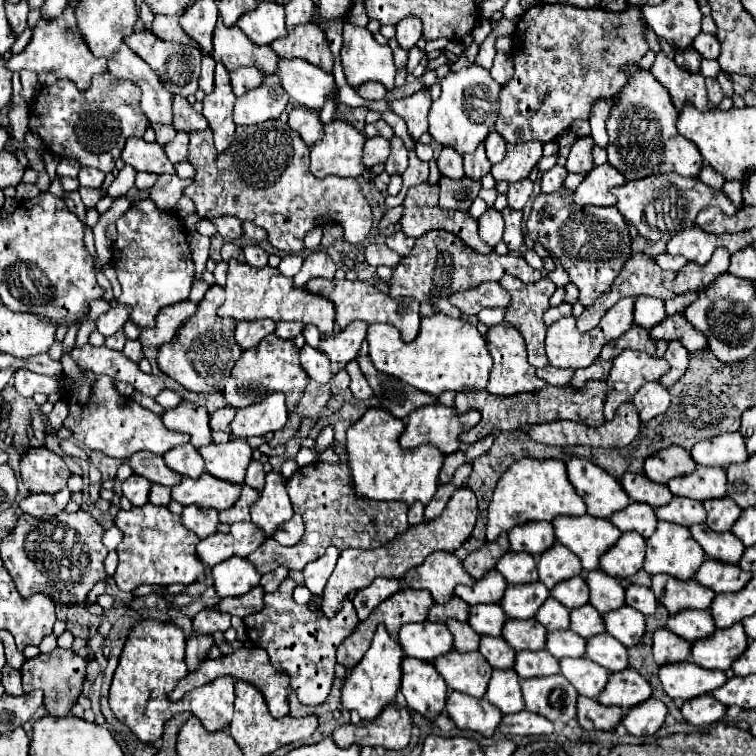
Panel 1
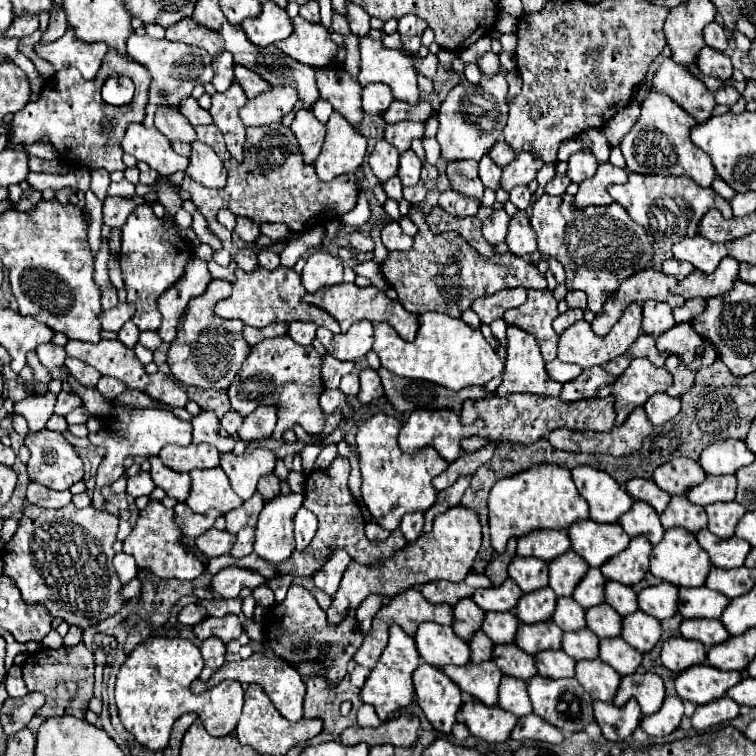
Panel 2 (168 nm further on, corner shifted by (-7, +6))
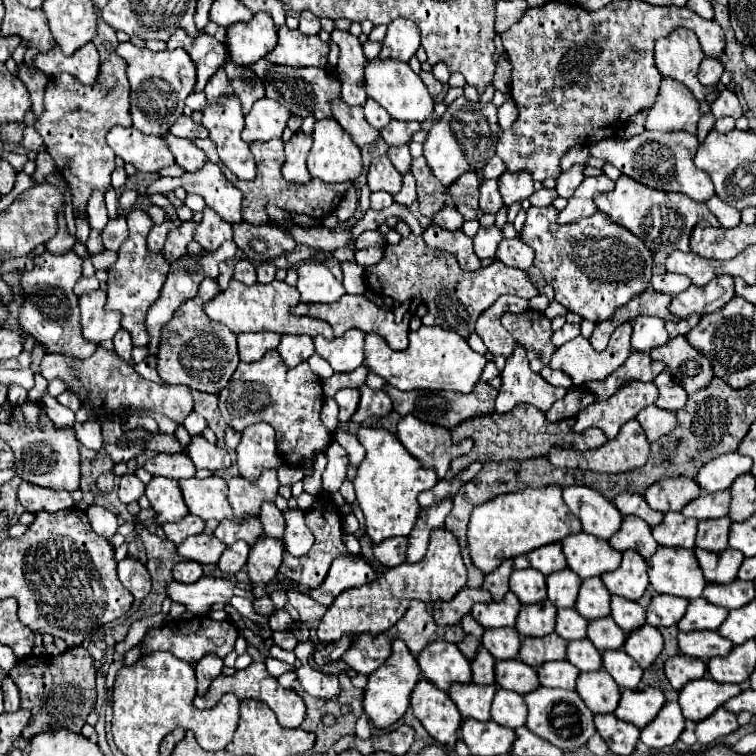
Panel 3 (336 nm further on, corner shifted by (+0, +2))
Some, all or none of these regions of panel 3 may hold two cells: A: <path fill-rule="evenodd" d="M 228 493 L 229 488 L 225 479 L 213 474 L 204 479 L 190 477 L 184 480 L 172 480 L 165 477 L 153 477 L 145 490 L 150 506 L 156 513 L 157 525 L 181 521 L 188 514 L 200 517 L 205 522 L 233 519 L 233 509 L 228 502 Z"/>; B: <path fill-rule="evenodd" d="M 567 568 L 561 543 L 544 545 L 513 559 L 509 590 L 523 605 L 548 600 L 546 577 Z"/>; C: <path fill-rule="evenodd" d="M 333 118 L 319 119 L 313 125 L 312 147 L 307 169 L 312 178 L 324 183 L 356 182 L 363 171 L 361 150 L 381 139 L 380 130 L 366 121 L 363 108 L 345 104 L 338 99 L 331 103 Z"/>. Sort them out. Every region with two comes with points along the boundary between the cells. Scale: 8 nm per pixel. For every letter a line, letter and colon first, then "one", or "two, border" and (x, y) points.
A: two, border (178, 480), (177, 485), (189, 513)
B: two, border (513, 570), (530, 567), (546, 576)
C: two, border (332, 118), (347, 133), (361, 149)

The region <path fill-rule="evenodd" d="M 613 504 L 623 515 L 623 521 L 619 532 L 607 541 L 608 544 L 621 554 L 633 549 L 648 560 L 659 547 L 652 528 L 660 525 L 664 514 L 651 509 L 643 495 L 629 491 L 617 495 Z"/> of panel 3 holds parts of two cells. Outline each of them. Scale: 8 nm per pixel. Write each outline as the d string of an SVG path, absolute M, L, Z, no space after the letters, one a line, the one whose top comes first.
M626 491L620 493L613 499L613 504L619 513L626 516L640 517L641 520L646 521L651 528L660 525L660 522L664 518L664 514L659 513L651 509L646 503L643 495Z
M635 516L623 517L619 532L607 542L621 554L633 549L646 560L652 557L659 547L652 535L652 528L646 521Z

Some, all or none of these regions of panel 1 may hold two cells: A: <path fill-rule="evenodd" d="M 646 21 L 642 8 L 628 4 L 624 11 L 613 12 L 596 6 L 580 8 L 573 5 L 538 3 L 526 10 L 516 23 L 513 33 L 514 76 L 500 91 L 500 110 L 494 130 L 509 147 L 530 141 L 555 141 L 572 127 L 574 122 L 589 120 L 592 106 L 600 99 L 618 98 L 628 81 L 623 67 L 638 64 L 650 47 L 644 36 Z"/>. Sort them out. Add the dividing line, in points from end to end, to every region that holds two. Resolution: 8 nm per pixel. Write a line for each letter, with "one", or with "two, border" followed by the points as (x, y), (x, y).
A: one

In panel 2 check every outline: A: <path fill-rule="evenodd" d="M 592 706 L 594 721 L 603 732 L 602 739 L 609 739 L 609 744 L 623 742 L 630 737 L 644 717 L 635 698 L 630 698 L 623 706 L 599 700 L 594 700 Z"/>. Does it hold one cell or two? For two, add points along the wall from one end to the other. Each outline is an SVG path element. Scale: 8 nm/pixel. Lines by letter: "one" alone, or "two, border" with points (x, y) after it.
A: one

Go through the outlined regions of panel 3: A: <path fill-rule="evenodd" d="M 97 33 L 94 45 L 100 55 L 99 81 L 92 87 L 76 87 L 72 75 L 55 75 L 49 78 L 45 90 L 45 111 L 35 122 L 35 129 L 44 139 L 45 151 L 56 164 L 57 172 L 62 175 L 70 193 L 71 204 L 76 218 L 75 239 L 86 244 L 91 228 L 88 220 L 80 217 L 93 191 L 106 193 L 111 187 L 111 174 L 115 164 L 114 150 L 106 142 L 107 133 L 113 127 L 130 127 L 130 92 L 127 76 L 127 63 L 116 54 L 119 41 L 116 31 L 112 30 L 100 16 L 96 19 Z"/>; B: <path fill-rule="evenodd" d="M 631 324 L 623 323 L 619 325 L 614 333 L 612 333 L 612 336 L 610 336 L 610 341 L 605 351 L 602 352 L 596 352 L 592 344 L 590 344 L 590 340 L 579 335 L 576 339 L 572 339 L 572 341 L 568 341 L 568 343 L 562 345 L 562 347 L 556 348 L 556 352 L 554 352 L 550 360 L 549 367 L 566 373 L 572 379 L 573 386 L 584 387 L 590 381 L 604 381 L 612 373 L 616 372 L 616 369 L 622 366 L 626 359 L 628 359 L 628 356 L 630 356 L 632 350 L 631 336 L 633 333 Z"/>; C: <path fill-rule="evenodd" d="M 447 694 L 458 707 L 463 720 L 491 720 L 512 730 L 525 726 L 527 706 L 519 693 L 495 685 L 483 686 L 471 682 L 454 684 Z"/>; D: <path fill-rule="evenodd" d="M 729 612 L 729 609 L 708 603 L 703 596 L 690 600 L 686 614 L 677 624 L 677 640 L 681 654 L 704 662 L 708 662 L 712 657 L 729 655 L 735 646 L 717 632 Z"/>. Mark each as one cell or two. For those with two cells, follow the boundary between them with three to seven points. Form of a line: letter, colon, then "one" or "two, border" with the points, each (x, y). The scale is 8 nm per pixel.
A: one
B: one
C: two, border (498, 687), (490, 702), (491, 719)
D: two, border (679, 632), (704, 629), (716, 632)

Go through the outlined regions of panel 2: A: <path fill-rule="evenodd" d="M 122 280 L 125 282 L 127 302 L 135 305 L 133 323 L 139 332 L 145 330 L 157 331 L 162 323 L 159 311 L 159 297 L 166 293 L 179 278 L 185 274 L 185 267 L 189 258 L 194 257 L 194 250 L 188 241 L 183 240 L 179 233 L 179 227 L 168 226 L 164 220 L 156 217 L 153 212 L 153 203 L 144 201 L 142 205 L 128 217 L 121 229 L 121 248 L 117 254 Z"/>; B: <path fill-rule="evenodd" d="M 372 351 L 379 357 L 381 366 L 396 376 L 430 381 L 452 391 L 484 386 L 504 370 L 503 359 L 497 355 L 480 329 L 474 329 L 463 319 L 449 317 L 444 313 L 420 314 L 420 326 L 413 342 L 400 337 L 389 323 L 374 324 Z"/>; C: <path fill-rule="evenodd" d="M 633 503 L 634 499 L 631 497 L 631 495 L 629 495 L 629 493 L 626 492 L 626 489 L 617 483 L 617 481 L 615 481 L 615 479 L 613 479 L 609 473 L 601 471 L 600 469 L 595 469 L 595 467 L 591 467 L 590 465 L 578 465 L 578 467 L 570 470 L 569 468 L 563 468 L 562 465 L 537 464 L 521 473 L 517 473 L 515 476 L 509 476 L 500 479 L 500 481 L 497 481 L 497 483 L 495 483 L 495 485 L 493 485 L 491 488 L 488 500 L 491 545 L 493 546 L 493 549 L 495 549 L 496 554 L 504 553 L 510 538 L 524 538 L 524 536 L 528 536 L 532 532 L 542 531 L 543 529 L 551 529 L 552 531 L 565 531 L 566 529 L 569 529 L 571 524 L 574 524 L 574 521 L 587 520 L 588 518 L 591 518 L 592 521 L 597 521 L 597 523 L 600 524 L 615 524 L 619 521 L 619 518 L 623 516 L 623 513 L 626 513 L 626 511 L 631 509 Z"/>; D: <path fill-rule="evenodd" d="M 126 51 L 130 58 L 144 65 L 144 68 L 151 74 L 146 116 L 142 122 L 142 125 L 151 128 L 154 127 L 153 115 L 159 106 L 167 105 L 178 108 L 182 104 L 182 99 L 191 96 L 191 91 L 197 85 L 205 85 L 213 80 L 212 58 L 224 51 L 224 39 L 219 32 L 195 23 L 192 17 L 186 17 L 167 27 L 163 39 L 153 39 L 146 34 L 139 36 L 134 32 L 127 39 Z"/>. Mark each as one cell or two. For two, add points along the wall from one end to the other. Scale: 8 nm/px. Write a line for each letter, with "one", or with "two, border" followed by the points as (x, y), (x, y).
A: one
B: one
C: two, border (571, 470), (571, 479), (576, 490), (586, 501), (590, 517)
D: two, border (164, 38), (197, 45), (212, 57)

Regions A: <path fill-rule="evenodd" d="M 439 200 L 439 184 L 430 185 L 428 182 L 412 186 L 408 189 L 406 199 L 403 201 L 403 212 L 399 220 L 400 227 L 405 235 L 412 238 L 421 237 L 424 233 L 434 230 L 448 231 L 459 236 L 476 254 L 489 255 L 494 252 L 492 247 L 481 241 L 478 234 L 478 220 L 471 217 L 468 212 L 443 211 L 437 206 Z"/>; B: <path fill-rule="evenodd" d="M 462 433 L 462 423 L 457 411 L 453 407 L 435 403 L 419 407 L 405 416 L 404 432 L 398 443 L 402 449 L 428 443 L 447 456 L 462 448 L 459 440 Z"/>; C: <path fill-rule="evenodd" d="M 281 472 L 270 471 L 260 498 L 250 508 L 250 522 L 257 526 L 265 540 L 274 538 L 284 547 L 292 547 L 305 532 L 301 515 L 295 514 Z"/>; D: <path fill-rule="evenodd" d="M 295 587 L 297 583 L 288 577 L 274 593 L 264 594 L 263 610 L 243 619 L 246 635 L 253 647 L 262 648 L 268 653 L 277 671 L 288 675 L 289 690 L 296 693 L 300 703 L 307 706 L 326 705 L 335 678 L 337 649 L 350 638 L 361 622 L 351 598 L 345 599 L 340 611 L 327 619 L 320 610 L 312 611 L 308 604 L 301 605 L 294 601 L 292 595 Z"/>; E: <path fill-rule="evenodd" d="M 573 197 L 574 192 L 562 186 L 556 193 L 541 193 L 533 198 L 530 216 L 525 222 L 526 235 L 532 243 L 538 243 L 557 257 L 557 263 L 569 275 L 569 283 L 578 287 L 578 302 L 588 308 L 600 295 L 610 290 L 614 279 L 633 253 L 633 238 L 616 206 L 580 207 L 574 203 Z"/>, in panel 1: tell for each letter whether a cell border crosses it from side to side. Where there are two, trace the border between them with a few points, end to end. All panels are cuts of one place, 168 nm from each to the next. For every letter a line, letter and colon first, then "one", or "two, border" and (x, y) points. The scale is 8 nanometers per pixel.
A: one
B: one
C: two, border (294, 513), (278, 528), (274, 533), (274, 537)
D: one
E: one

